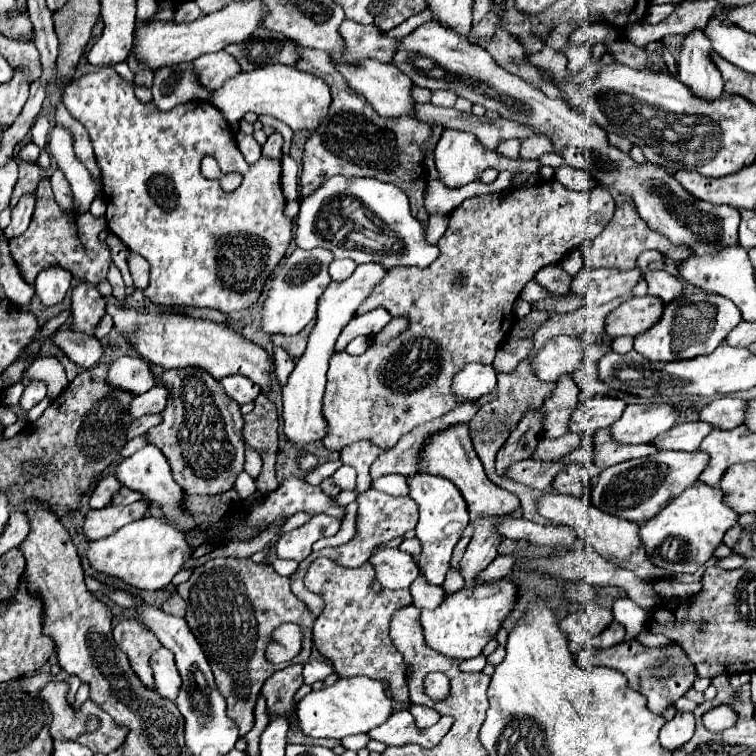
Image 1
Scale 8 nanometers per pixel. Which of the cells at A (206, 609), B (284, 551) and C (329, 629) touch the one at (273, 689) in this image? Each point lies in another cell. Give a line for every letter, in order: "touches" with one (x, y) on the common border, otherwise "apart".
A: touches (267, 679)
B: apart
C: apart

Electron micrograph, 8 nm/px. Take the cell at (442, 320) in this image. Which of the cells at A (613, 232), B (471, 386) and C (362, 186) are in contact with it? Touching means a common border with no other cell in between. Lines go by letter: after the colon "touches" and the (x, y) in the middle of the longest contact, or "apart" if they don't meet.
A: touches (602, 229)
B: touches (458, 371)
C: touches (421, 268)

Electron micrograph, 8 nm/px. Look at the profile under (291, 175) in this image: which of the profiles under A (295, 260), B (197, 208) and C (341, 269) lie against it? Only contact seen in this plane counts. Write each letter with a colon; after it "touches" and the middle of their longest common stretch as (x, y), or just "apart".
A: apart
B: touches (280, 182)
C: apart

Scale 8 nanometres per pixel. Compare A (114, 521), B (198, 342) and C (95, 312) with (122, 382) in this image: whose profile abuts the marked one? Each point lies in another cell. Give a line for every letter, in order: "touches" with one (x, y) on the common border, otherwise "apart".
A: apart
B: touches (143, 358)
C: apart

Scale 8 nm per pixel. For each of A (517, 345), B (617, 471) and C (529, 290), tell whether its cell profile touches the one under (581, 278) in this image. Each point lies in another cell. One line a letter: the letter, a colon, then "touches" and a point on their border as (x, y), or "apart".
A: apart
B: apart
C: apart

